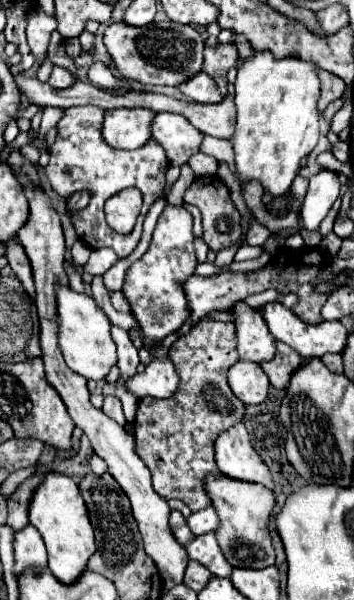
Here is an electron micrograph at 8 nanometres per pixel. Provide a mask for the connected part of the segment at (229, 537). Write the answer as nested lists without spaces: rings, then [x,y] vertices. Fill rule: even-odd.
[[[209,473],[203,479],[203,487],[207,495],[211,497],[211,505],[215,507],[221,521],[215,531],[215,537],[225,559],[233,567],[245,567],[245,569],[263,569],[263,567],[273,565],[275,551],[269,537],[269,517],[275,505],[273,493],[259,483],[233,479],[223,473],[219,475]]]

